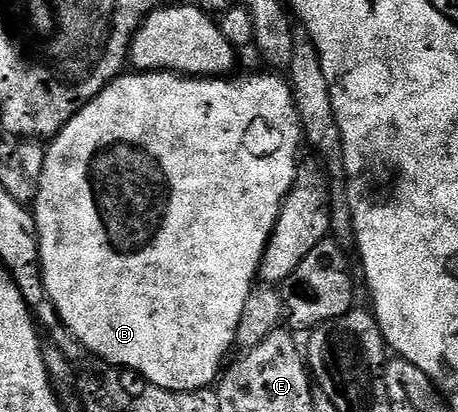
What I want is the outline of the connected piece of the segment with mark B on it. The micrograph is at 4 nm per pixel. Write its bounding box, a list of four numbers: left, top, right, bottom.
[35,70,303,392]

